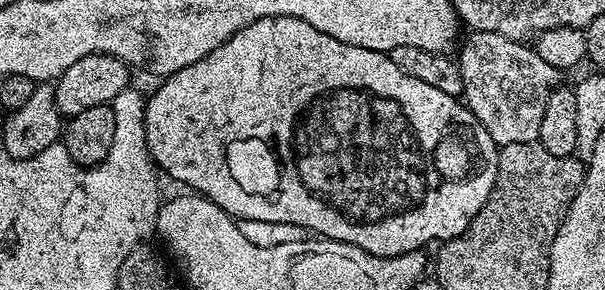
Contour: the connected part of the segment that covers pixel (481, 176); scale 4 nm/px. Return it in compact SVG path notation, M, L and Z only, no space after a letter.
M261 18L260 21L253 22L252 25L245 26L240 32L233 34L224 44L217 46L211 53L201 58L201 62L193 62L193 66L185 66L185 70L177 70L160 84L163 85L152 96L148 95L146 97L143 110L143 130L147 139L147 153L151 156L152 164L162 175L164 172L165 175L172 176L177 183L184 184L187 187L184 189L213 201L218 208L228 212L232 218L240 220L257 219L260 222L293 223L294 226L307 228L308 233L314 234L316 237L324 240L340 240L346 244L357 246L374 256L400 256L406 252L418 252L426 249L428 247L426 244L431 244L434 240L446 242L455 236L460 236L469 226L469 222L473 222L473 218L481 210L481 206L485 206L485 198L489 198L489 194L493 190L493 182L497 174L497 162L499 161L499 148L496 147L492 138L486 133L485 127L471 113L465 103L460 102L456 97L445 94L445 90L437 90L433 86L428 86L425 82L421 82L421 78L413 78L409 74L405 74L397 66L393 66L388 53L374 52L373 50L361 49L359 46L346 45L344 42L336 40L336 38L329 37L328 34L321 33L316 27L309 26L308 22L303 22L300 18Z

